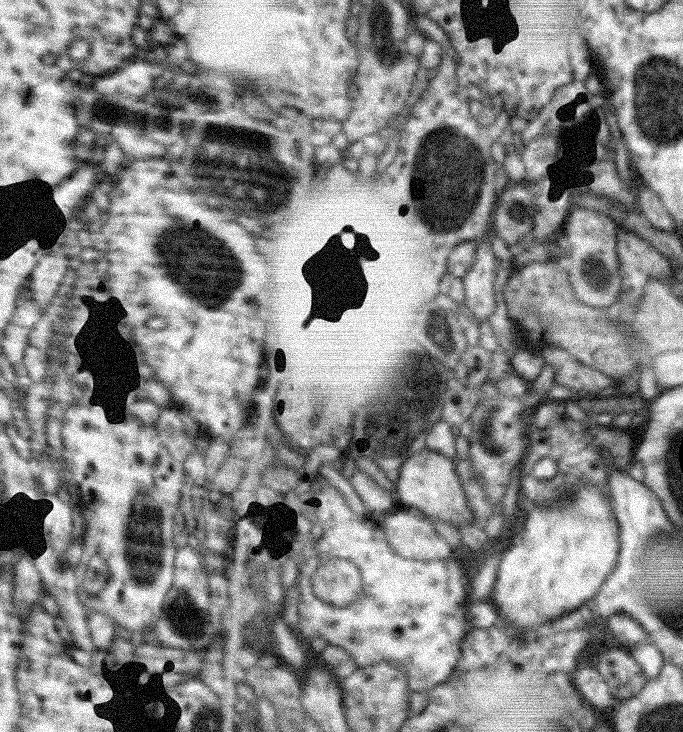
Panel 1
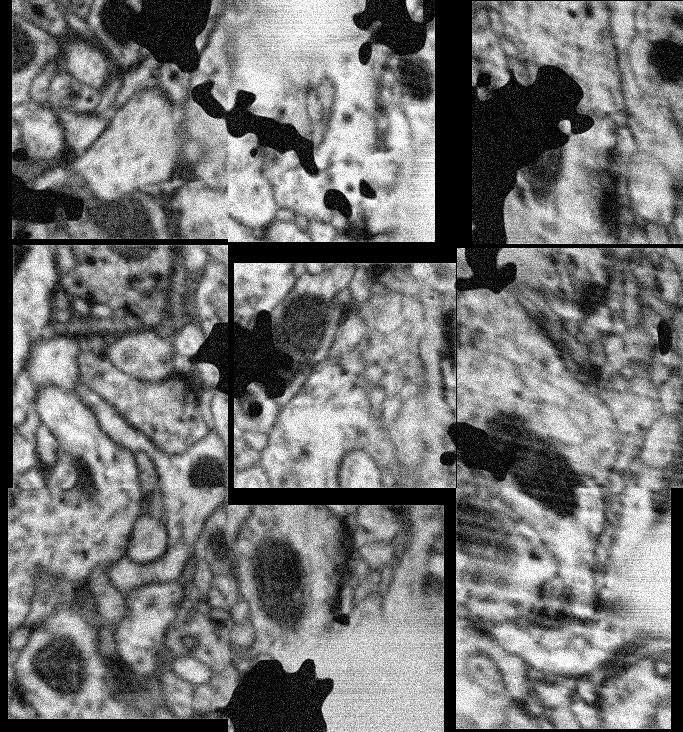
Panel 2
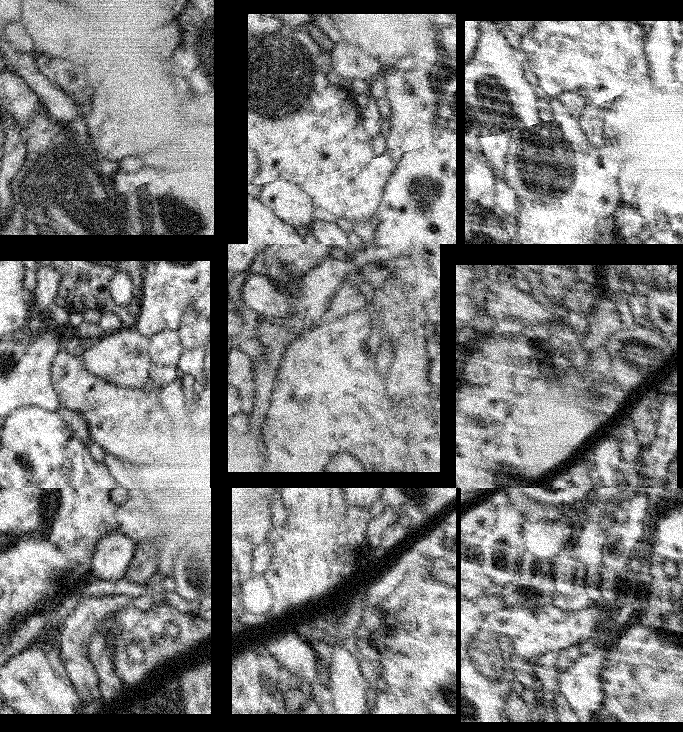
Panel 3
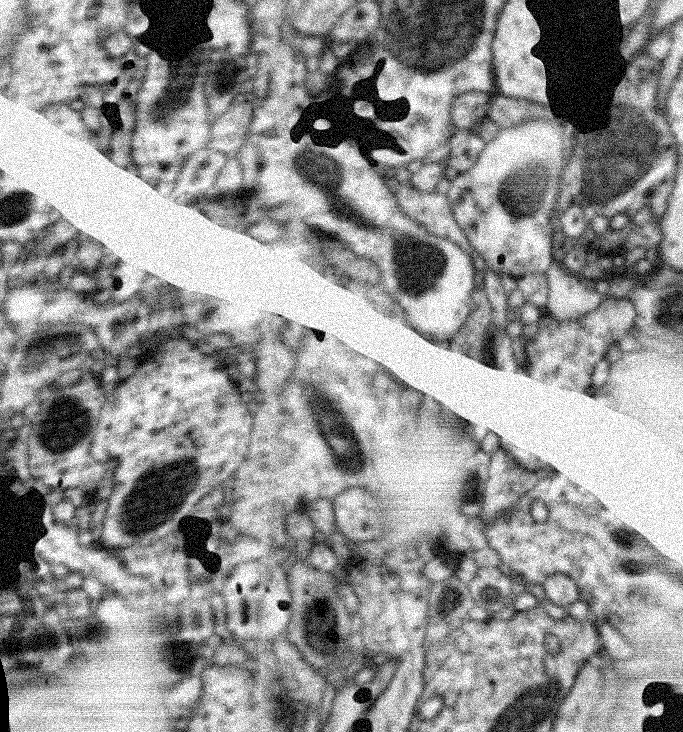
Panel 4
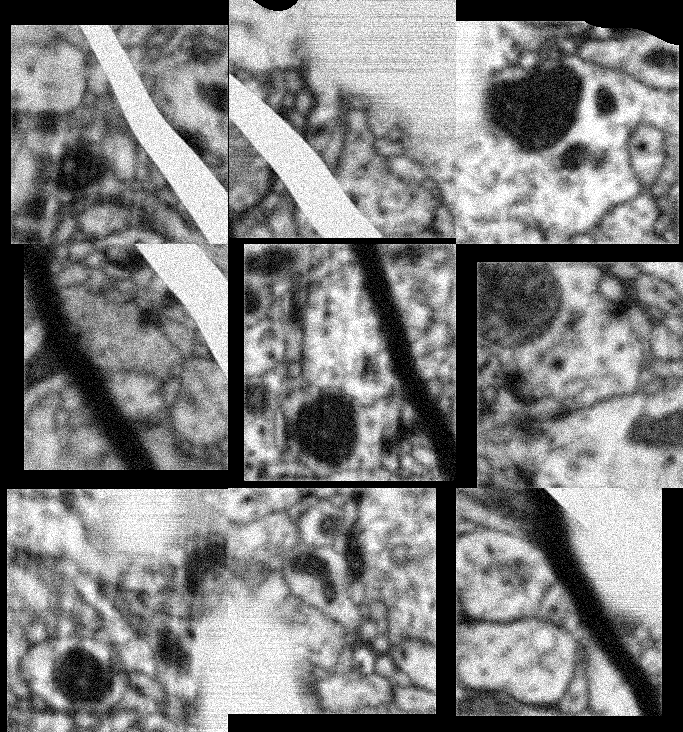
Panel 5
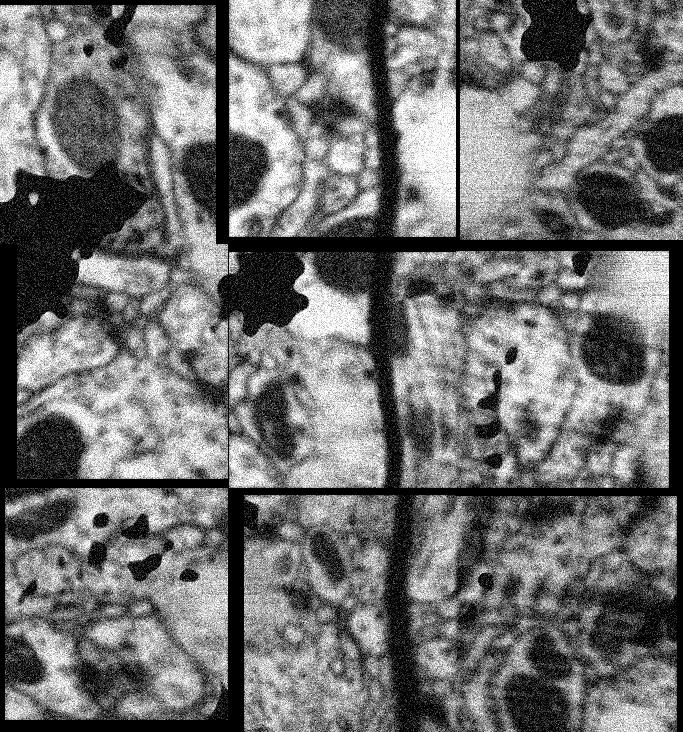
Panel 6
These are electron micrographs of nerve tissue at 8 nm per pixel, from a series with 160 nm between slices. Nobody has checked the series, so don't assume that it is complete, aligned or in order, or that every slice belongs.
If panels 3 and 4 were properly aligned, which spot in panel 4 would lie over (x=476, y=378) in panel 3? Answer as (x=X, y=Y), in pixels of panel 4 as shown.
(x=214, y=363)

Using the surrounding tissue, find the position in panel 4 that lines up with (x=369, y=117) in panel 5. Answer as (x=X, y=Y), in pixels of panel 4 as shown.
(x=628, y=319)

